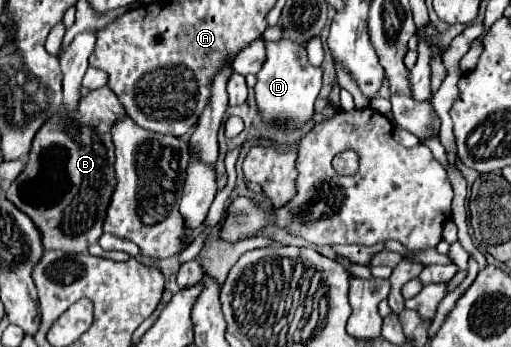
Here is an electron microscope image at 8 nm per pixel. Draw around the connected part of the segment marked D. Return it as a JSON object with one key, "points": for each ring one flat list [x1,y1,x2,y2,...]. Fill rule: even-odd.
{"points":[[281,38,279,42,267,42,267,60,257,74,255,102,265,126,279,124,287,134,303,128,315,112,315,98,321,88,321,68,307,62,307,52,303,46]]}

